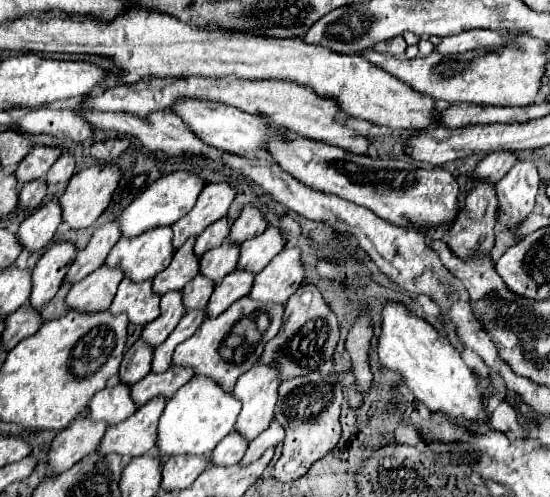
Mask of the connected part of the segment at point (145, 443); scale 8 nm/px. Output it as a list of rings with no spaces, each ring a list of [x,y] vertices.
[[[152,398],[138,408],[136,414],[126,418],[122,424],[110,426],[98,446],[100,454],[116,452],[126,460],[142,456],[156,446],[156,424],[164,412],[166,398]]]

